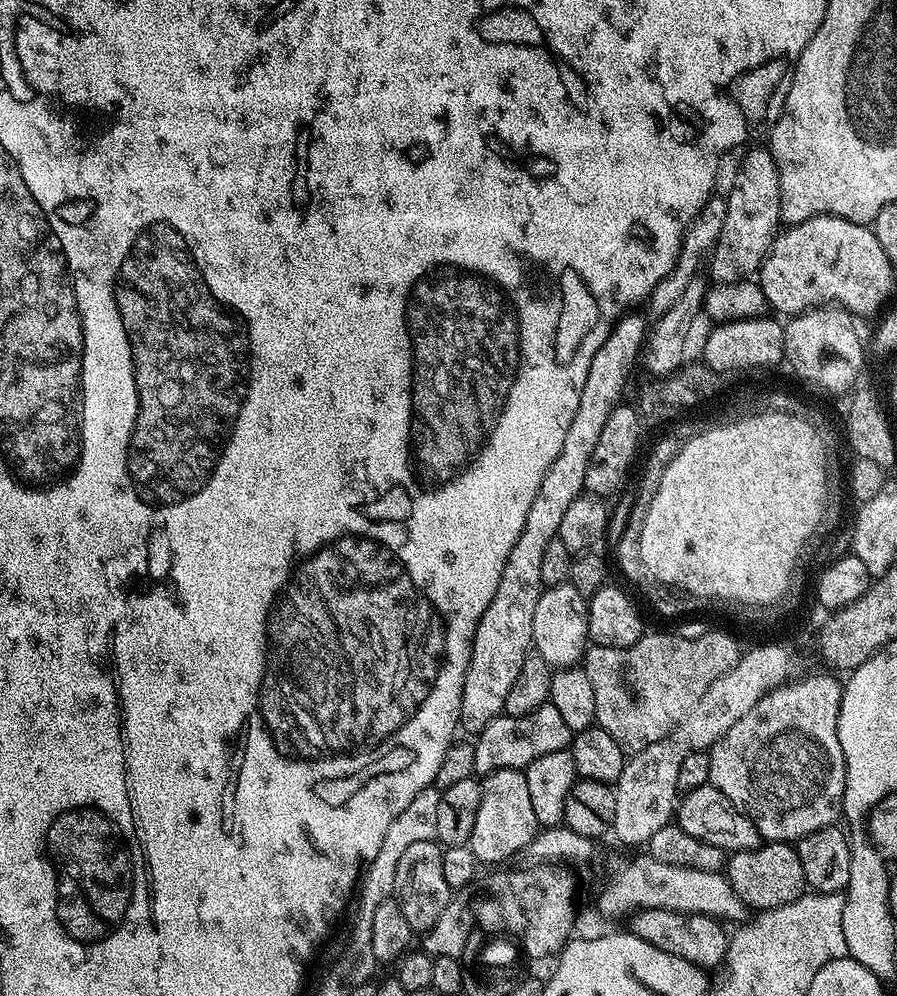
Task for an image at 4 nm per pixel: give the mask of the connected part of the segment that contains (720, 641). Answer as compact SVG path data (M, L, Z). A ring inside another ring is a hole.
M648 634L640 637L639 642L629 648L589 647L584 653L582 666L586 670L590 683L594 685L594 706L596 707L596 724L622 746L625 753L635 754L662 742L671 732L688 717L688 711L706 694L706 690L722 674L732 660L739 662L740 646L724 636L706 634L701 641L669 641L669 637L651 638Z

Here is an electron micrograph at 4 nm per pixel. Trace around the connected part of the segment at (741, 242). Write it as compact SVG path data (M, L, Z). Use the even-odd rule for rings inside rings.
M767 147L751 148L732 180L732 189L726 192L726 222L722 222L722 234L710 253L711 279L718 284L751 277L767 258L782 224L778 170L772 153Z

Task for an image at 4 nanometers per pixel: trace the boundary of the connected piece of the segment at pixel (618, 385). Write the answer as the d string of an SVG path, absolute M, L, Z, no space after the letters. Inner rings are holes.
M625 314L616 321L606 342L598 346L598 354L594 354L590 361L586 386L582 386L582 398L578 398L578 414L574 414L574 422L570 422L570 430L566 430L558 458L550 462L550 470L546 470L546 478L542 478L542 486L538 486L538 494L534 494L534 502L530 502L526 526L522 534L518 534L518 542L514 542L514 550L510 550L506 566L502 566L498 590L494 590L494 598L490 598L486 614L482 614L476 623L470 662L462 686L459 727L463 731L465 728L471 734L478 734L490 726L494 718L502 715L506 694L510 694L510 686L514 686L522 670L522 662L530 654L534 606L538 606L538 598L545 587L542 582L542 558L546 546L559 537L562 517L566 515L566 510L570 510L570 502L577 500L585 491L586 470L590 470L594 446L598 446L598 437L606 426L606 418L610 418L612 409L621 403L623 396L620 395L628 384L628 375L638 368L644 337L650 324L643 315L632 315L636 314Z

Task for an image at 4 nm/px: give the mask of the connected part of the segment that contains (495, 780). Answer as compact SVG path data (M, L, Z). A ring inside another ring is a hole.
M518 768L498 770L483 777L480 785L482 802L478 802L478 818L468 839L468 849L474 854L477 865L504 866L511 856L523 853L536 836L538 825L534 818L534 805L530 802L530 789L526 787L526 774Z

